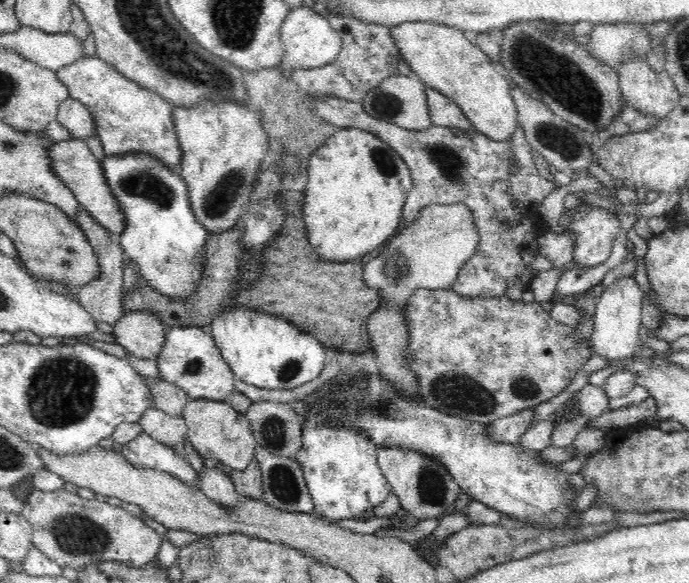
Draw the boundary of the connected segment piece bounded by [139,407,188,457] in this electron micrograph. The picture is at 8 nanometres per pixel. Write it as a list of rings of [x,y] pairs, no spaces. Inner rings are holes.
[[[156,407],[146,410],[142,417],[139,424],[144,433],[177,450],[182,457],[186,456],[184,442],[187,439],[188,426],[182,417],[170,416]]]

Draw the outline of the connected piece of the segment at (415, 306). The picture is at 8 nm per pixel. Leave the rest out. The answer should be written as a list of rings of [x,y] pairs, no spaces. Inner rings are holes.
[[[418,288],[404,303],[410,321],[408,358],[410,369],[418,375],[418,393],[440,412],[454,414],[466,421],[488,425],[520,410],[535,408],[570,389],[582,364],[592,356],[591,341],[576,339],[571,326],[562,324],[540,303],[523,303],[510,298],[464,297],[450,289]]]

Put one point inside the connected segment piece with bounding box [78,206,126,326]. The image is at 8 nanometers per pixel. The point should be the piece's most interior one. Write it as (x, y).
(102, 298)

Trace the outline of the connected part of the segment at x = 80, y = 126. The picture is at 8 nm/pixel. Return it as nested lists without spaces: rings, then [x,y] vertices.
[[[73,98],[62,102],[55,120],[60,122],[66,130],[69,130],[72,139],[83,141],[92,134],[93,116],[80,101]]]

